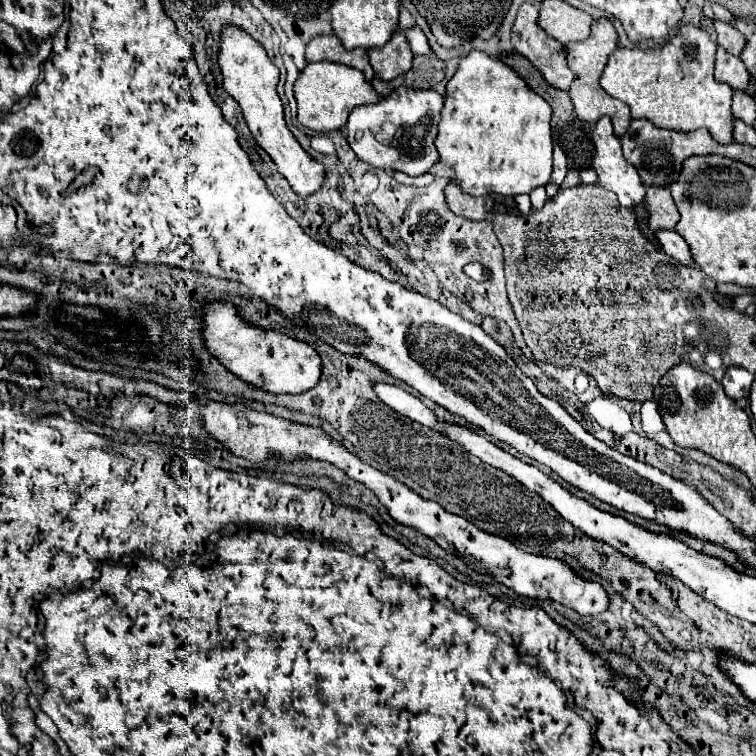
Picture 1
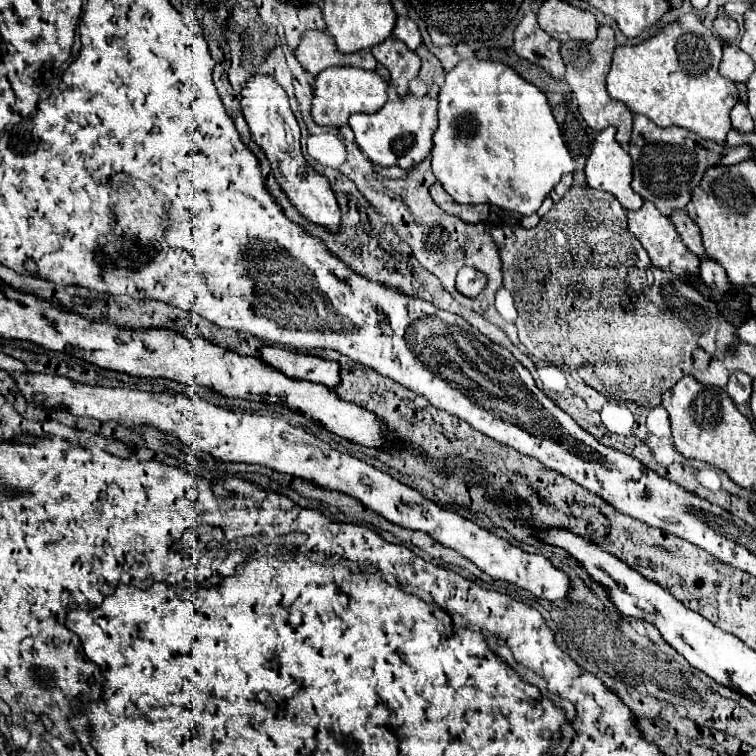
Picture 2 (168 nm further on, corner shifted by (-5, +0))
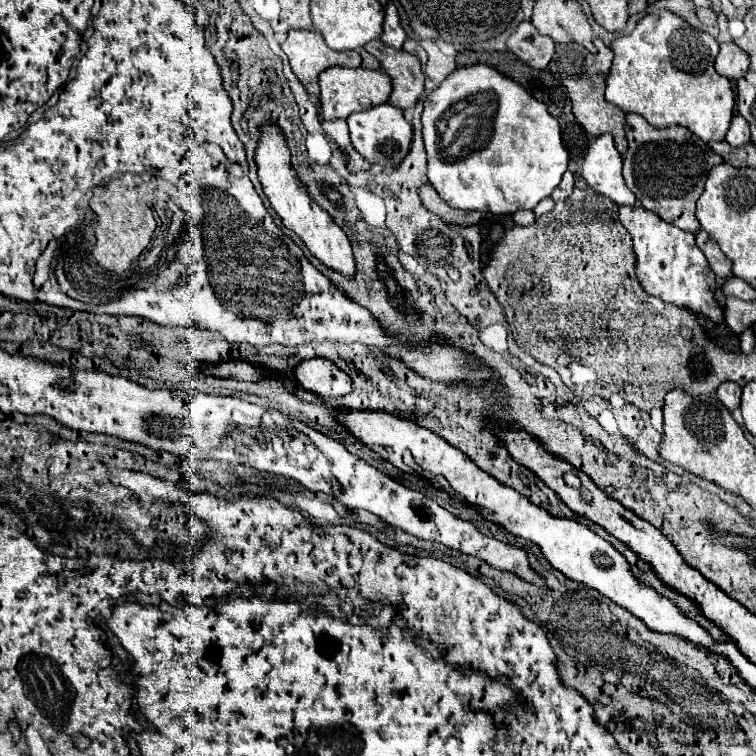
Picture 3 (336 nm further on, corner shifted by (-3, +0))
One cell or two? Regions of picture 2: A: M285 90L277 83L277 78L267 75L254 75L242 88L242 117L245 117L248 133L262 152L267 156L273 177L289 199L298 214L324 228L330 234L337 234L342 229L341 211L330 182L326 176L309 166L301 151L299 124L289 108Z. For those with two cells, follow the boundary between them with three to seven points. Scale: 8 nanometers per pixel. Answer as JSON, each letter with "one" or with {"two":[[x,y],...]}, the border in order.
{"A":"one"}

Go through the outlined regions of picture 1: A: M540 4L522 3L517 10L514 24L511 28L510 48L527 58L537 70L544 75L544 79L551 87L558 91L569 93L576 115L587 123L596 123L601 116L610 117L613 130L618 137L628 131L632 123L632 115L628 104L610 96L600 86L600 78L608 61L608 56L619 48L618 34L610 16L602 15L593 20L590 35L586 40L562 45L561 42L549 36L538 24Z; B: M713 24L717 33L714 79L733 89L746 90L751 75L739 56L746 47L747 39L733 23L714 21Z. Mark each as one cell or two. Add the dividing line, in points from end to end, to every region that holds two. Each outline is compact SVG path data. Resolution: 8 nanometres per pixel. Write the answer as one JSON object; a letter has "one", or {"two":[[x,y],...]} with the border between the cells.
{"A":{"two":[[565,45],[566,63],[575,75],[569,86],[569,92]]},"B":{"two":[[717,45],[721,45],[738,57]]}}

